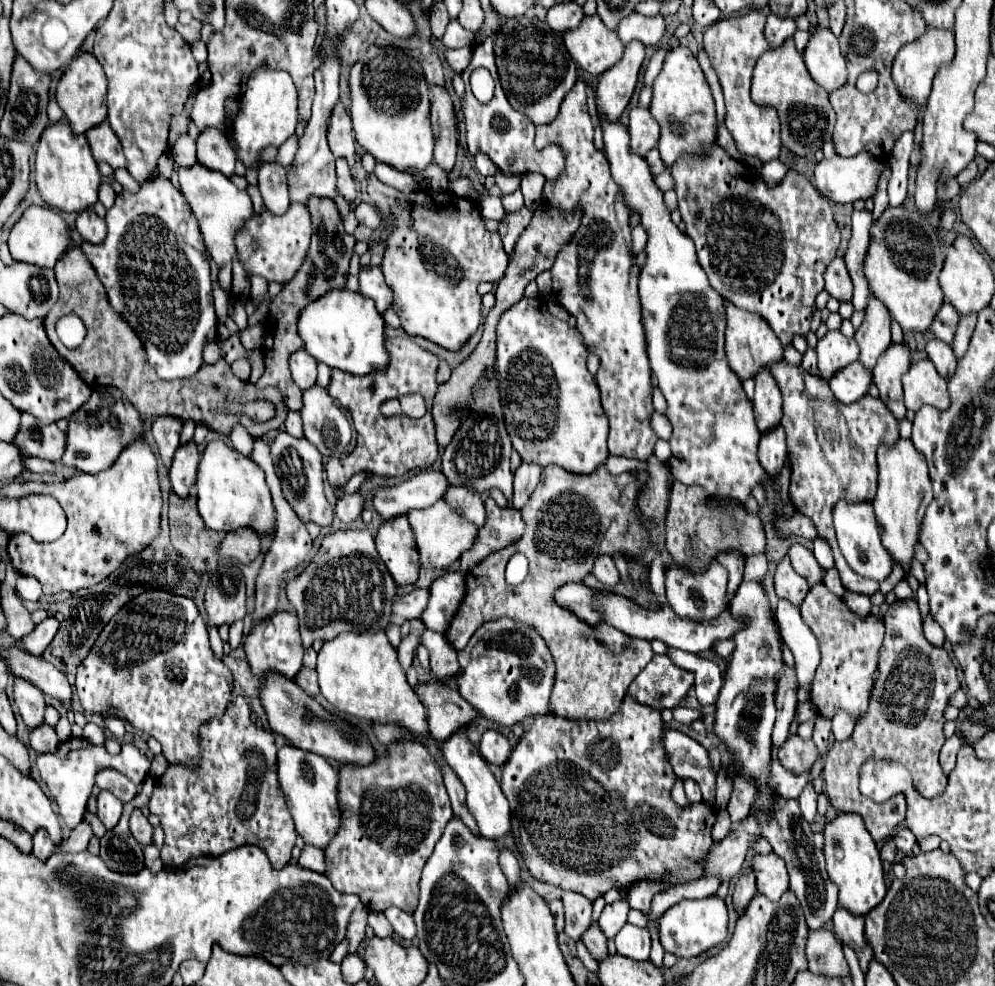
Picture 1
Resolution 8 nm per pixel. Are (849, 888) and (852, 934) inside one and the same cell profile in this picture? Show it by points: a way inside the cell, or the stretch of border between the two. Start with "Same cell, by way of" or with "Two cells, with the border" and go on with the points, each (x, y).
Two cells, with the border (839, 907), (843, 907), (844, 909), (846, 909), (846, 911), (849, 911), (852, 915), (855, 915), (856, 917), (865, 916)

